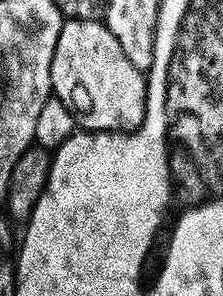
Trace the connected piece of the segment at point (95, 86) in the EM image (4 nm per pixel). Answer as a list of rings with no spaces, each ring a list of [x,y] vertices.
[[[65,19],[59,29],[59,41],[55,41],[55,57],[51,57],[51,85],[53,95],[67,109],[71,109],[73,120],[82,131],[135,131],[145,116],[147,101],[146,72],[133,65],[117,37],[101,19]]]

